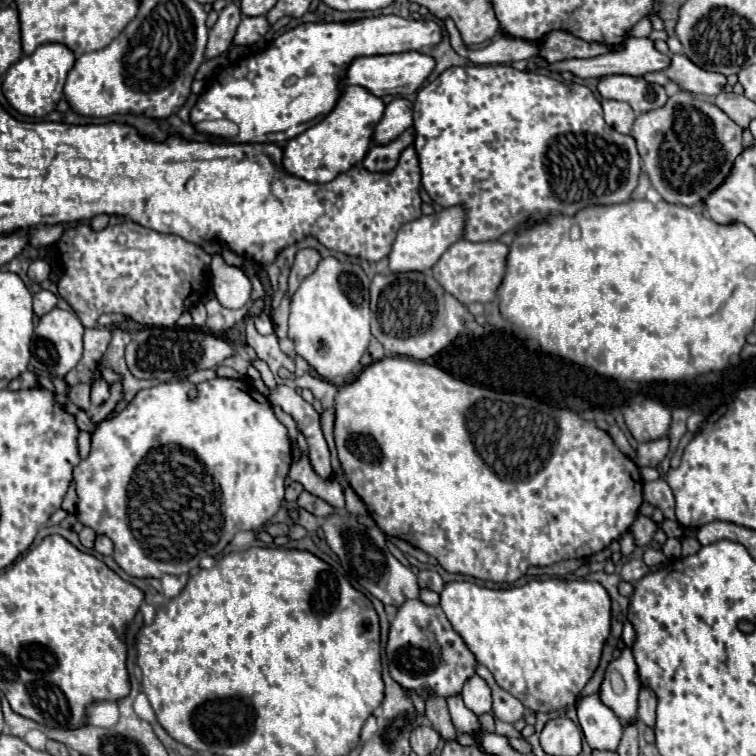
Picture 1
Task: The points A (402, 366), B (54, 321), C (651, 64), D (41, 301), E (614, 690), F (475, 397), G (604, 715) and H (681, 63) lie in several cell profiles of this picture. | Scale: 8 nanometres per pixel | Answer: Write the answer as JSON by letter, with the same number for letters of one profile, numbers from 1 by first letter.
{"A":1,"B":2,"C":3,"D":4,"E":5,"F":1,"G":6,"H":7}

